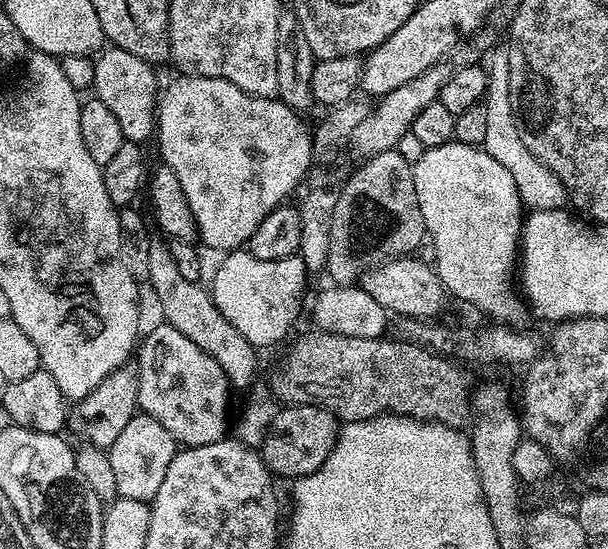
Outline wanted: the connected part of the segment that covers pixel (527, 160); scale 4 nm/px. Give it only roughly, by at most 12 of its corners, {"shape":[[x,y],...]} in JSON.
{"shape":[[510,47],[488,51],[486,141],[529,212],[565,206],[562,181],[526,145],[510,101]]}

